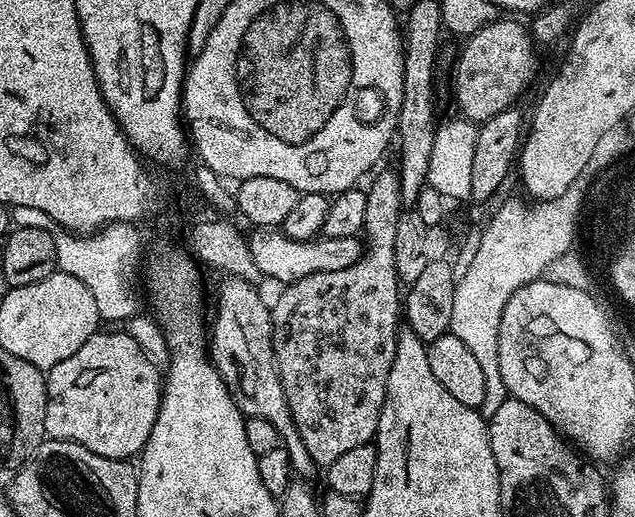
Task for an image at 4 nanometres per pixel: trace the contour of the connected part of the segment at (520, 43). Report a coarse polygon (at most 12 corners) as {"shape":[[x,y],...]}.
{"shape":[[513,17],[461,43],[454,98],[467,122],[511,109],[534,78]]}

